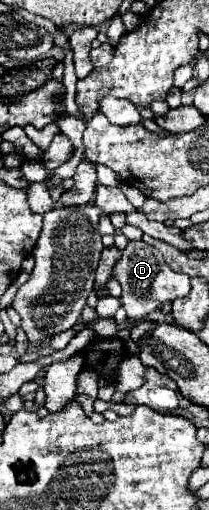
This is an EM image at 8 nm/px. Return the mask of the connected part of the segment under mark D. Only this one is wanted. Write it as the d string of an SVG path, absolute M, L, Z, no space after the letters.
M129 241L127 249L123 251L121 259L115 265L115 275L123 287L120 303L126 311L129 321L133 321L133 323L141 321L145 317L145 313L149 313L153 309L161 309L161 305L165 301L175 301L179 297L185 297L191 289L189 277L169 269L163 255L155 247L147 245L145 241Z

